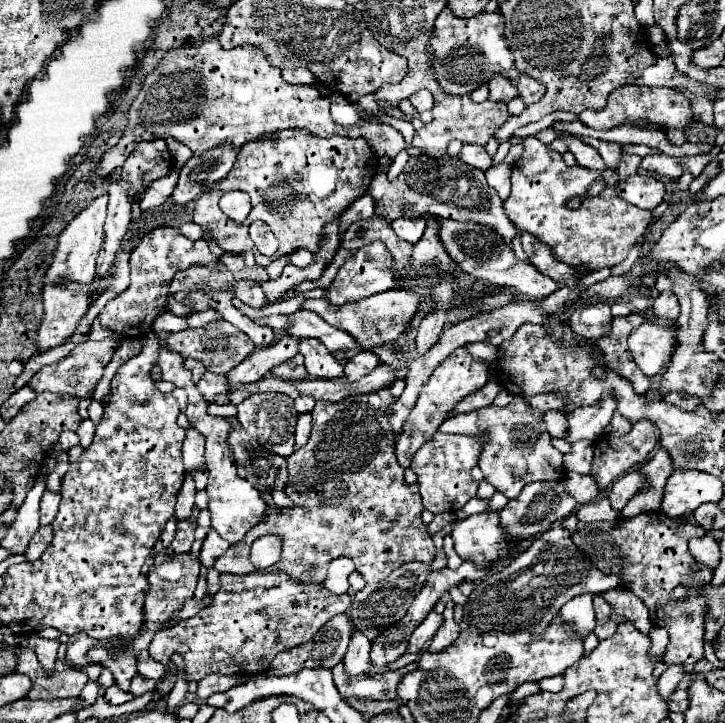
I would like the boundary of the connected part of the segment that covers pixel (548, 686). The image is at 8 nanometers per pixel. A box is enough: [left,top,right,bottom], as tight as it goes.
[539,676,563,692]

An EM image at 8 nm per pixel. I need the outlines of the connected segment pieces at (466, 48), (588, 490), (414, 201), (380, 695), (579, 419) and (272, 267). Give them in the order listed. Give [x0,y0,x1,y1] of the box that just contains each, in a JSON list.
[[429,8,545,104],[563,472,599,504],[369,156,517,244],[333,662,401,701],[565,392,615,442],[265,256,289,280]]

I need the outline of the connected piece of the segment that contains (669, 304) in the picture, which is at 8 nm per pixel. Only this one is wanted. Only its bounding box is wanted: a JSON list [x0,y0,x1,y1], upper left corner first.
[653,292,679,320]

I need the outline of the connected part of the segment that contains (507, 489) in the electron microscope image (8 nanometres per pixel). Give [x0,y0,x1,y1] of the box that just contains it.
[439,394,567,500]

